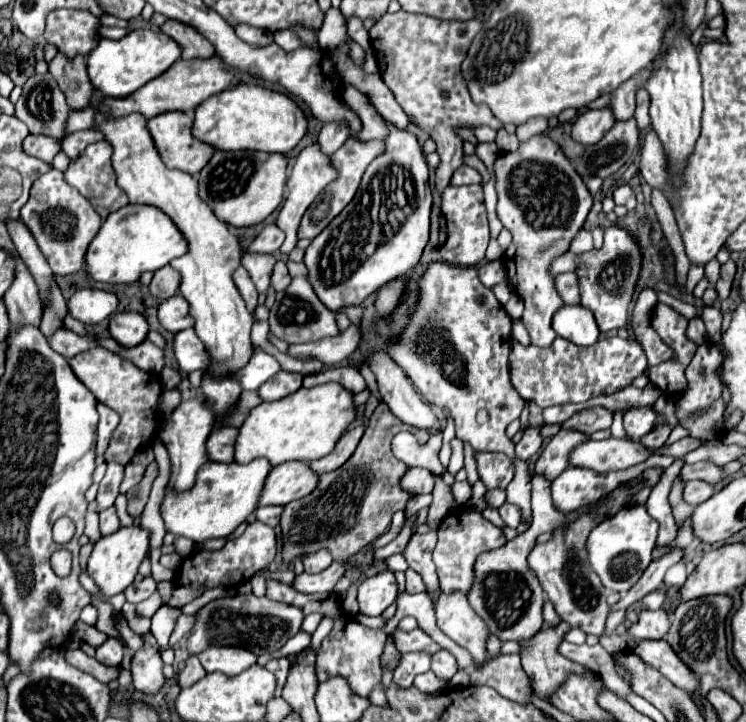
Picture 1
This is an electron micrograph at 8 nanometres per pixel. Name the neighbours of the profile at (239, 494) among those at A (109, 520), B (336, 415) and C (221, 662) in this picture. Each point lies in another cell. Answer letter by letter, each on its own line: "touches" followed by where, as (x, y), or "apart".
A: apart
B: touches (253, 460)
C: apart

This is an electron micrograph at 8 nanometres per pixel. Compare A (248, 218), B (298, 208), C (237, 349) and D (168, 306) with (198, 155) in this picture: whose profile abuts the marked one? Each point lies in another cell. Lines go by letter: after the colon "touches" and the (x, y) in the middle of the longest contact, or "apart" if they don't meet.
A: touches (207, 163)
B: apart
C: touches (160, 154)
D: apart

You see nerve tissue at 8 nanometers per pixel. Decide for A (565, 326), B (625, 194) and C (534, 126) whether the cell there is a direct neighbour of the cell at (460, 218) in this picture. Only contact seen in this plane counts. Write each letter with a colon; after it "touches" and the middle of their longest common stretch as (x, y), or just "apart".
A: apart
B: apart
C: apart

